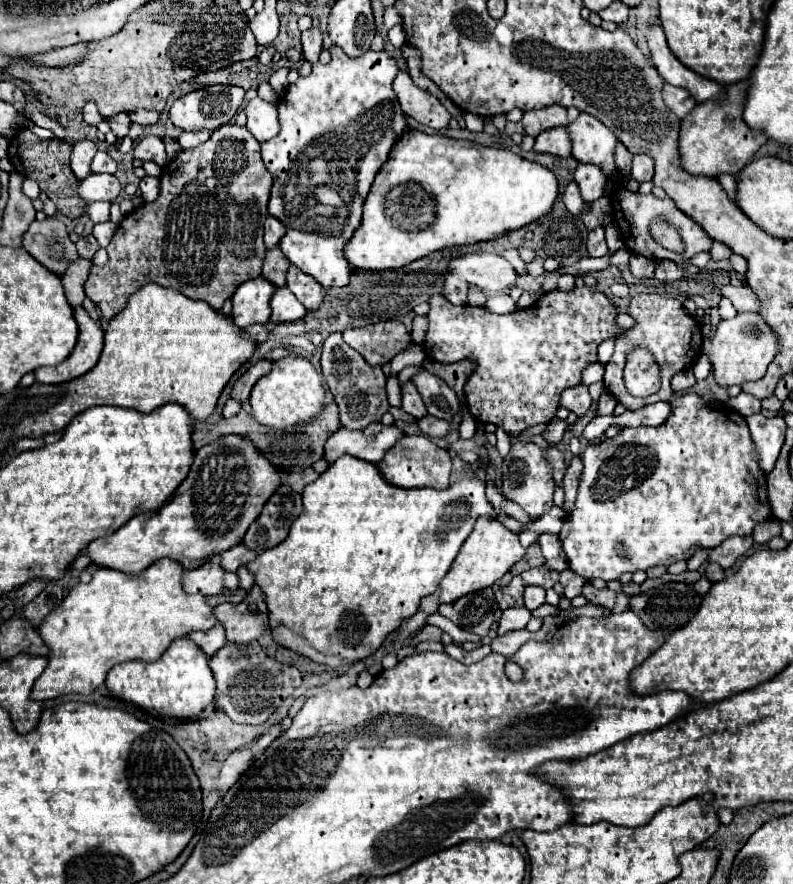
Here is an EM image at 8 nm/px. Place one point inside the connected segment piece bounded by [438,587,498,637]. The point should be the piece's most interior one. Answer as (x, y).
(474, 612)

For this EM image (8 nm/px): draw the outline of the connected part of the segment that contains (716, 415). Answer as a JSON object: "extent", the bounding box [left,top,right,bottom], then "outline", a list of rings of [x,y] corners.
{"extent":[558,393,772,581],"outline":[[[696,393],[678,395],[670,403],[672,403],[672,415],[668,417],[668,421],[664,425],[636,427],[636,429],[626,427],[616,437],[604,439],[600,443],[588,443],[588,447],[584,449],[584,453],[582,453],[584,469],[582,469],[580,483],[578,483],[578,497],[576,497],[574,509],[570,511],[570,515],[564,521],[562,531],[558,533],[558,539],[560,539],[562,549],[566,553],[568,569],[574,575],[580,575],[584,579],[598,577],[598,579],[604,579],[604,581],[612,581],[612,579],[620,579],[620,575],[626,573],[626,571],[630,571],[630,573],[640,571],[640,569],[646,571],[654,565],[666,565],[668,567],[668,565],[672,565],[680,559],[690,559],[696,549],[718,547],[724,539],[728,539],[732,535],[750,535],[756,523],[770,519],[772,511],[770,511],[768,493],[766,493],[766,475],[760,471],[760,467],[756,463],[756,451],[754,451],[750,431],[748,431],[748,425],[744,421],[744,417],[736,411],[730,411],[730,409],[724,409],[724,411],[708,409]]]}

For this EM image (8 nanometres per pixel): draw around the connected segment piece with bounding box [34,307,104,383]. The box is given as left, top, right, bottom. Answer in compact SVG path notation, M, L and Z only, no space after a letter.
M82 307L74 309L74 317L80 331L74 351L66 361L58 365L36 369L34 375L38 383L64 383L88 373L96 365L102 353L102 339L104 339L102 327L96 325Z

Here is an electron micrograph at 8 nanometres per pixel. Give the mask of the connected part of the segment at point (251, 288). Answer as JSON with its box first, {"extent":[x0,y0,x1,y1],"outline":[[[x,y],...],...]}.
{"extent":[232,277,276,327],"outline":[[[264,277],[250,279],[242,283],[232,295],[232,319],[238,327],[248,327],[252,323],[266,323],[270,319],[270,297],[276,287]]]}

